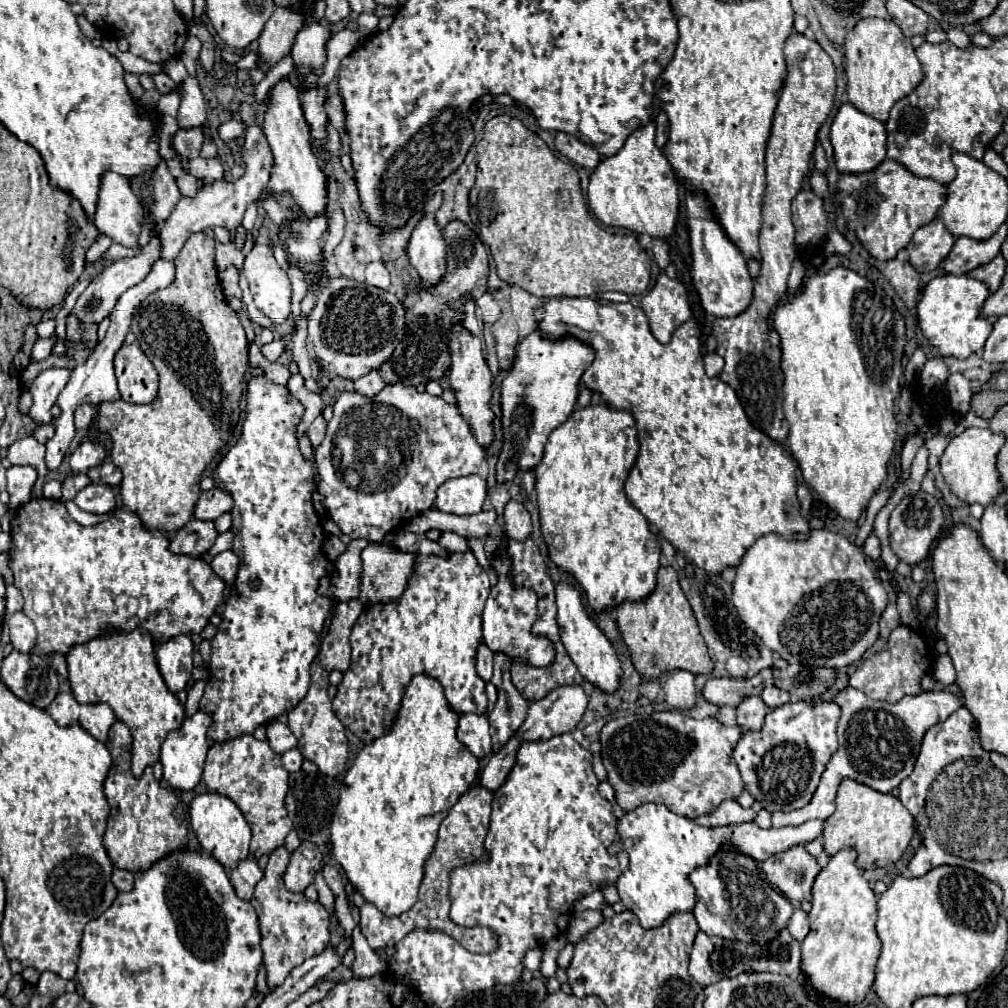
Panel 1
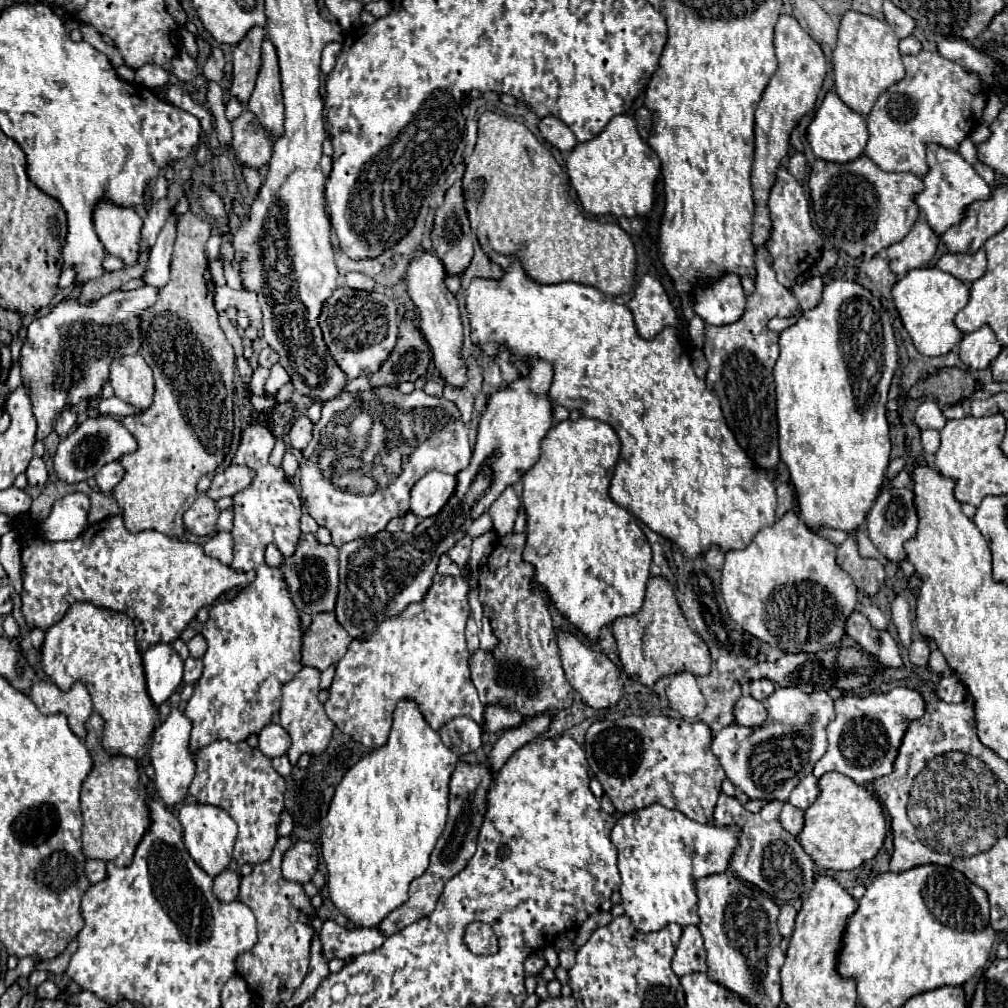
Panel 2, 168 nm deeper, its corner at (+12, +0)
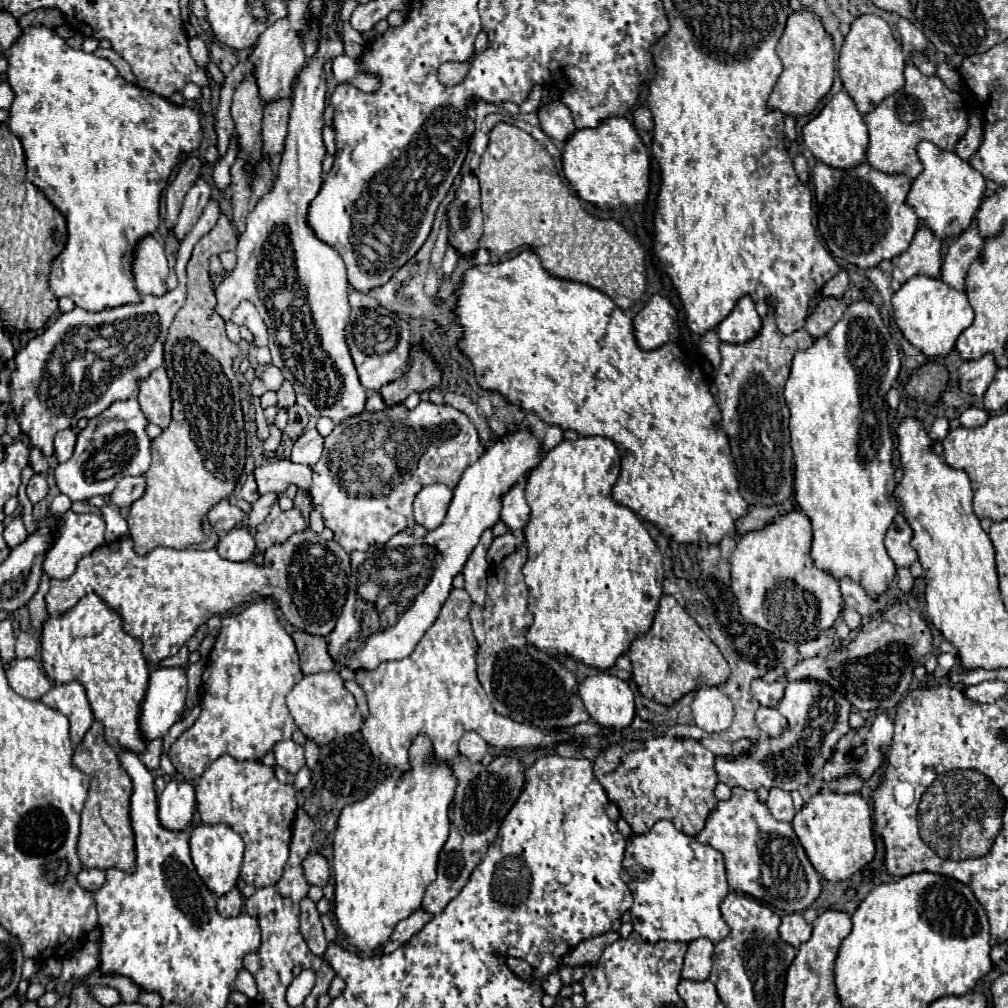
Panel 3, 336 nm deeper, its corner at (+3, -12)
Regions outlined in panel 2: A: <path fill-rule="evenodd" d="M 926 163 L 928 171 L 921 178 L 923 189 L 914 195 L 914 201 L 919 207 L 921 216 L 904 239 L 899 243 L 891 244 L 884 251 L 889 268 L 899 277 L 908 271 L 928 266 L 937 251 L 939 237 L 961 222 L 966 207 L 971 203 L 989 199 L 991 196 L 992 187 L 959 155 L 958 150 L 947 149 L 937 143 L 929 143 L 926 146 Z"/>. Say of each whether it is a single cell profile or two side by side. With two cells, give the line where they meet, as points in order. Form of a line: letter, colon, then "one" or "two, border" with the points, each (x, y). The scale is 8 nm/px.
A: two, border (921, 214), (929, 226), (938, 237)

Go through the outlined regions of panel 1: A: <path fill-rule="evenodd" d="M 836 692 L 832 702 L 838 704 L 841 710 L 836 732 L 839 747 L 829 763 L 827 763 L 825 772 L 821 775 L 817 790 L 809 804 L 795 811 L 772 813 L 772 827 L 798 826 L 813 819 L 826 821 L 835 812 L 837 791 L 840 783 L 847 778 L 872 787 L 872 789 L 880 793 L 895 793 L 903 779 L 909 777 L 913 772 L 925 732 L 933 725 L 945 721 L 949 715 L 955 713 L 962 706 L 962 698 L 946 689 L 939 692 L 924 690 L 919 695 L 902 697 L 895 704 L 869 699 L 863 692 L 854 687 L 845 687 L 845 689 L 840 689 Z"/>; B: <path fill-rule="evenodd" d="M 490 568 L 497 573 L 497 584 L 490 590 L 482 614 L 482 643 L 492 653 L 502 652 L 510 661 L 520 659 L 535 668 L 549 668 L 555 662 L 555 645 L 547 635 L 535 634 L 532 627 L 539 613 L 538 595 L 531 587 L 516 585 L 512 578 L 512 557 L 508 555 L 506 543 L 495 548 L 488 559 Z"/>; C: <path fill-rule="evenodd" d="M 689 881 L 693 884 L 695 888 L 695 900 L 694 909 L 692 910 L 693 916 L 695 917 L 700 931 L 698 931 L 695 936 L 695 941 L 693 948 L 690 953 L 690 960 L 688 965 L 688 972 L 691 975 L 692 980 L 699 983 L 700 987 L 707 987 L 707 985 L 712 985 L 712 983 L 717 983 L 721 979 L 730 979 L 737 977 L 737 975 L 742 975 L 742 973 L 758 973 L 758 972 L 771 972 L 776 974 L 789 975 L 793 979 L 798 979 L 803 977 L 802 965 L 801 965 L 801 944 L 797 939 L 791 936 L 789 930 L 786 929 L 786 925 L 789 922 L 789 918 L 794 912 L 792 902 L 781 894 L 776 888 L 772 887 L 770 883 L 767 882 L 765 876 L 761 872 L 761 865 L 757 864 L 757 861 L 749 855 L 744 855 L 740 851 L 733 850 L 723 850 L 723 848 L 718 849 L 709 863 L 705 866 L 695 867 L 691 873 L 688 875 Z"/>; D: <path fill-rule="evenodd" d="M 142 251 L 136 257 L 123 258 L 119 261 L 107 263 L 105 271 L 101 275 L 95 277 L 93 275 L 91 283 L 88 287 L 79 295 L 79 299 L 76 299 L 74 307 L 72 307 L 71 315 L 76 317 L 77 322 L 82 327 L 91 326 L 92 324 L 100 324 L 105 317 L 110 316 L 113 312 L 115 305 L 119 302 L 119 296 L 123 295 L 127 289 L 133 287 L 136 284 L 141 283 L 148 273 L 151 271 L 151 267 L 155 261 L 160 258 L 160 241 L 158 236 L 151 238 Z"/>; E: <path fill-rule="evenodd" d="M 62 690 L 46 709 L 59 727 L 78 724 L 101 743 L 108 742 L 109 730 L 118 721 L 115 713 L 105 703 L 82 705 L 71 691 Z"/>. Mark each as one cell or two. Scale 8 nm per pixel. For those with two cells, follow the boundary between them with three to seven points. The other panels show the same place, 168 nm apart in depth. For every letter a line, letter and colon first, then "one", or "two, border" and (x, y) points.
A: one
B: one
C: two, border (785, 928), (772, 938), (761, 943), (723, 938), (700, 930)
D: one
E: one

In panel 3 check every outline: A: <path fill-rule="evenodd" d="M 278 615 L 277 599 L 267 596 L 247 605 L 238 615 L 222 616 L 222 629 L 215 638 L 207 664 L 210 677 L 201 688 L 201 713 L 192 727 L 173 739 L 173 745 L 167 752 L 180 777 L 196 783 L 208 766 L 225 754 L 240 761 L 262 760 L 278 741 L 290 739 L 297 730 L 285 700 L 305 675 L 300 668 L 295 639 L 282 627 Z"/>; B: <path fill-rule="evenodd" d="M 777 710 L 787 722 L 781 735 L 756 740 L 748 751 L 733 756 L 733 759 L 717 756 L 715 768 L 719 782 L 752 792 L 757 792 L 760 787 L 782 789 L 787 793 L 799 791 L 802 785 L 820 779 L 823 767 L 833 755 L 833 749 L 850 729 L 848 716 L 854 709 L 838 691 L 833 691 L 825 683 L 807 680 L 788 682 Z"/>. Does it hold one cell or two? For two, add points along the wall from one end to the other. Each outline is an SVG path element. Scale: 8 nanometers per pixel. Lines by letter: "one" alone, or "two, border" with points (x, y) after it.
A: one
B: one

